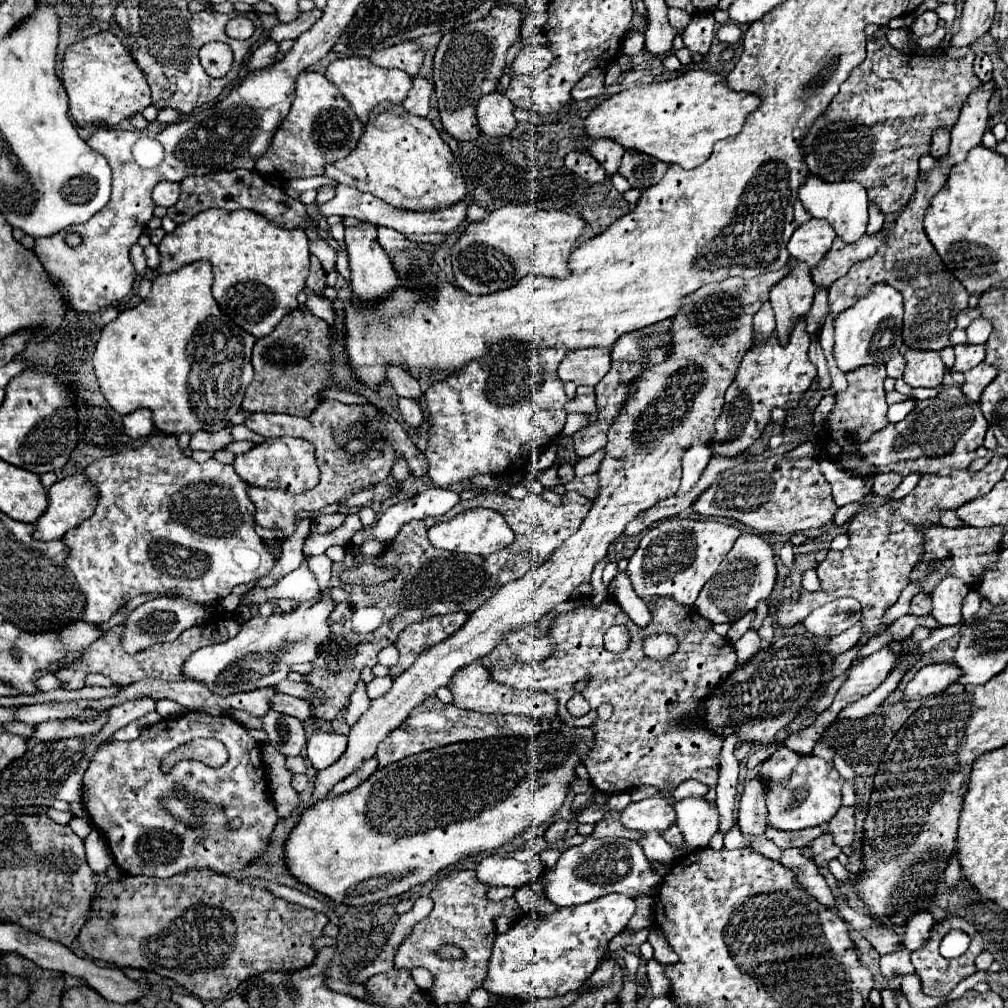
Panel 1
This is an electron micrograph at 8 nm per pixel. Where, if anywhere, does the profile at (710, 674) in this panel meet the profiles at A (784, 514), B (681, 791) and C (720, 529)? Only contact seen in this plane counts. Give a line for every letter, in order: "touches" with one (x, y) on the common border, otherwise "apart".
A: apart
B: touches (693, 779)
C: touches (672, 600)

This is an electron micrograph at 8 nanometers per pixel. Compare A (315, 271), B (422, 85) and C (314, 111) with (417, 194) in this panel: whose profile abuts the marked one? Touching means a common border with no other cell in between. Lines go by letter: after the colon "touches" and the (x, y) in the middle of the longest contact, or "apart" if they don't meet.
A: apart
B: touches (412, 113)
C: touches (347, 154)

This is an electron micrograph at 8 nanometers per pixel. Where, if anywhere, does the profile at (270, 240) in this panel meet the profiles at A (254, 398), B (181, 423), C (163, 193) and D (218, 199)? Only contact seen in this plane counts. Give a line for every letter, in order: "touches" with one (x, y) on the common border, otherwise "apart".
A: touches (275, 326)
B: touches (212, 294)
C: apart
D: touches (240, 209)

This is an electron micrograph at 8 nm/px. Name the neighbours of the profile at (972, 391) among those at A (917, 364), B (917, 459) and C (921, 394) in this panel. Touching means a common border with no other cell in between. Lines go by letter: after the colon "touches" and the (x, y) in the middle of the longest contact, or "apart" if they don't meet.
A: apart
B: touches (965, 395)
C: apart

